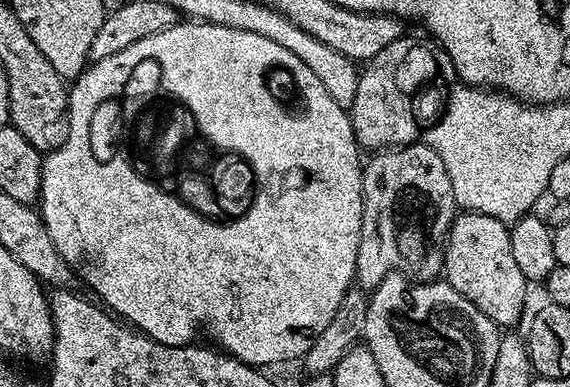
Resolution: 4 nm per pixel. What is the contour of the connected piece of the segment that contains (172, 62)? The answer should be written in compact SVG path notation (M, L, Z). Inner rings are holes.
M180 21L176 26L158 33L158 45L164 49L164 79L168 87L174 88L172 93L176 99L176 112L172 123L168 123L168 133L164 135L164 139L158 139L158 133L150 139L150 119L158 119L158 113L154 113L154 107L158 107L154 105L156 95L150 93L150 81L128 81L128 59L124 59L122 53L95 60L85 67L84 72L71 84L68 92L68 136L59 149L49 151L43 156L44 168L40 178L38 210L44 219L46 233L50 233L54 249L58 249L66 265L74 272L75 278L79 282L81 279L109 312L115 313L125 324L131 325L137 332L147 335L156 343L186 347L195 340L192 338L199 331L205 331L213 339L211 342L221 343L224 346L221 348L232 358L240 359L257 369L268 369L271 363L284 363L287 359L303 360L310 345L314 345L318 333L322 333L322 329L326 329L326 325L334 321L334 313L338 305L342 305L342 297L348 292L348 288L353 286L356 278L356 258L364 204L364 176L362 158L360 159L362 151L356 142L349 112L330 97L326 86L322 85L305 62L277 42L254 32L203 21ZM268 63L277 63L282 70L292 74L292 79L304 98L304 111L287 111L272 96L271 89L264 84L264 70L267 69ZM120 73L126 75L126 89L122 91ZM227 147L244 151L244 155L248 155L248 159L256 163L256 171L260 171L260 199L256 199L256 207L252 207L252 215L248 215L244 223L236 223L236 227L208 227L208 223L200 223L196 215L188 215L189 204L184 200L184 186L192 183L192 151L215 153L226 151Z

